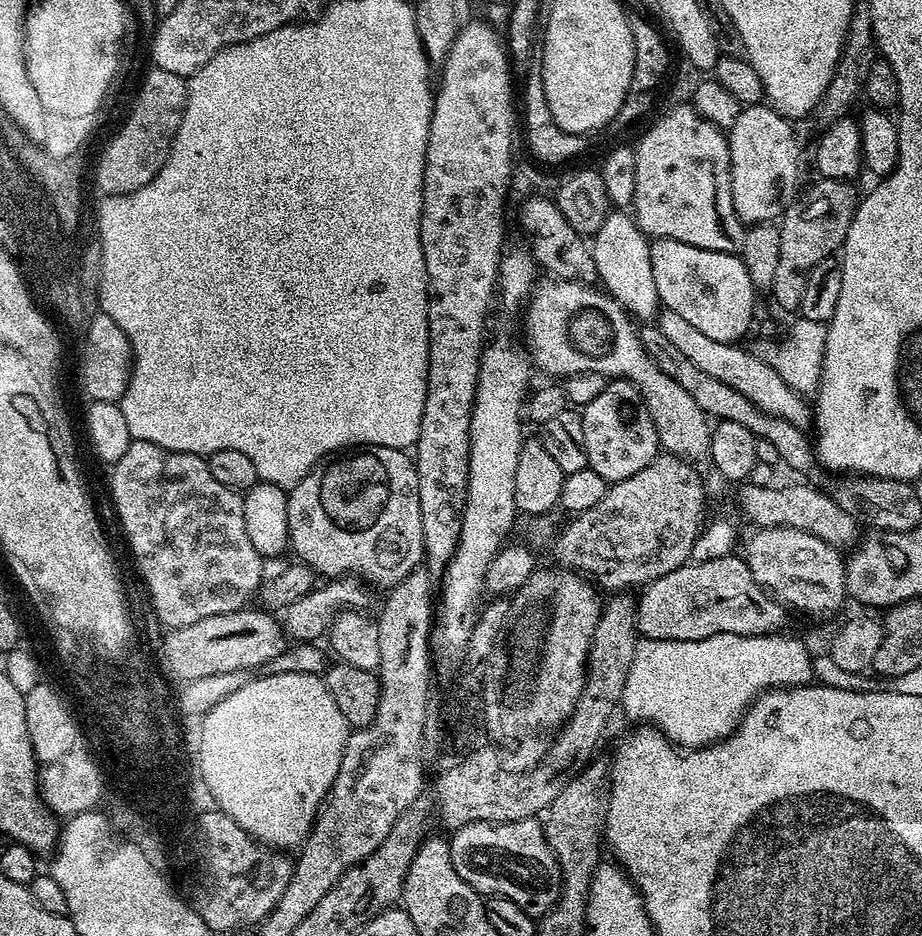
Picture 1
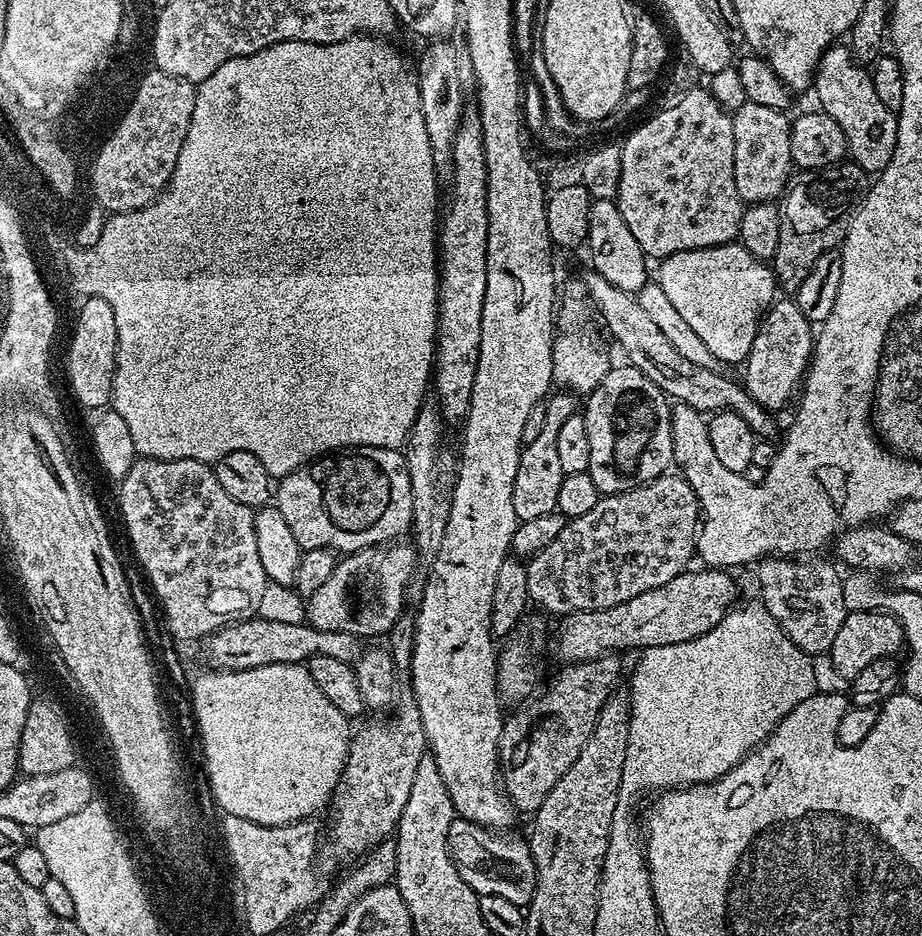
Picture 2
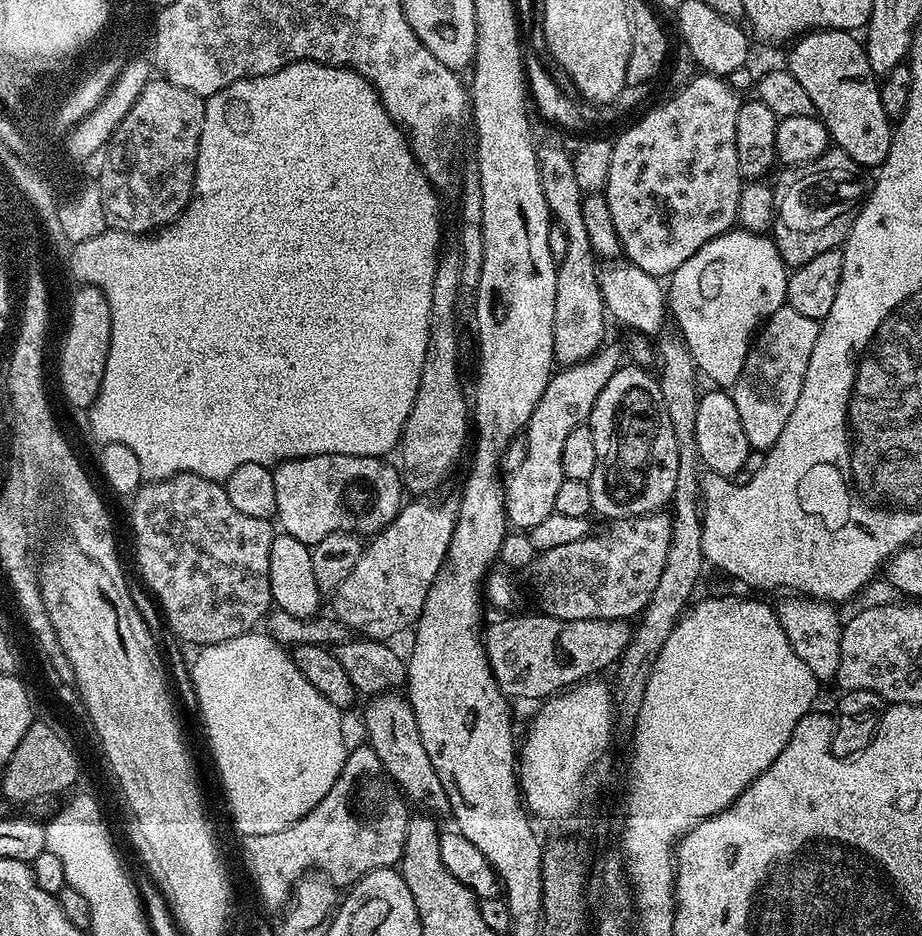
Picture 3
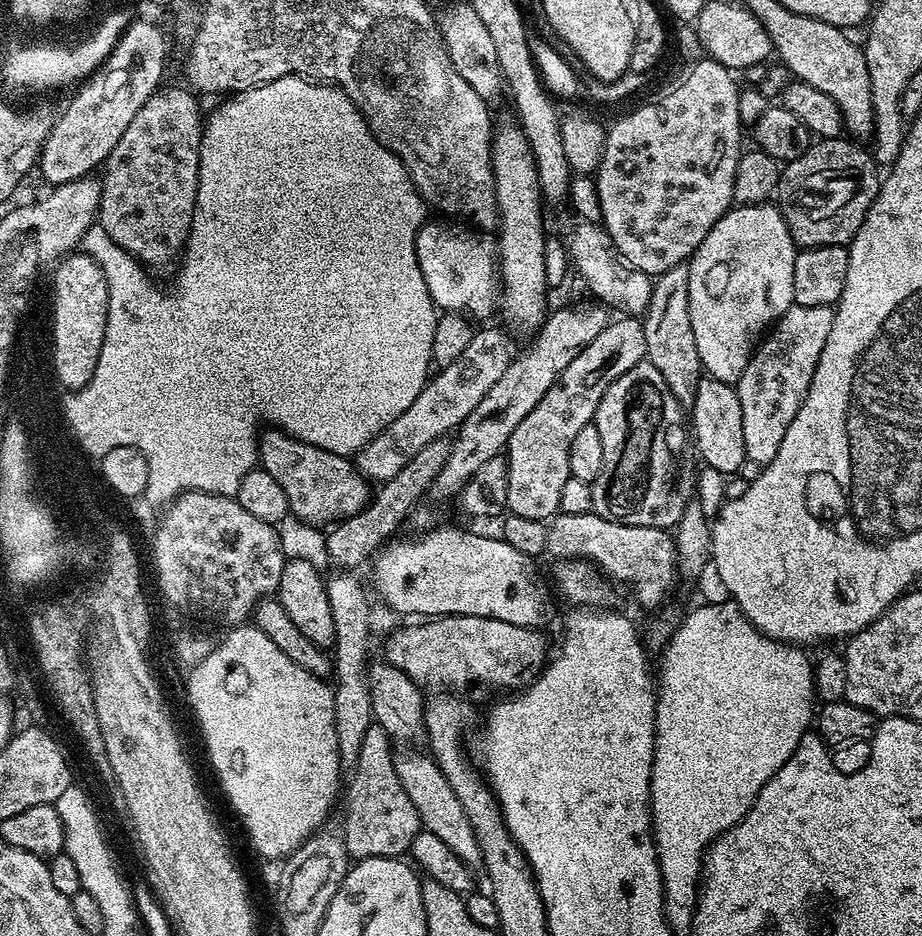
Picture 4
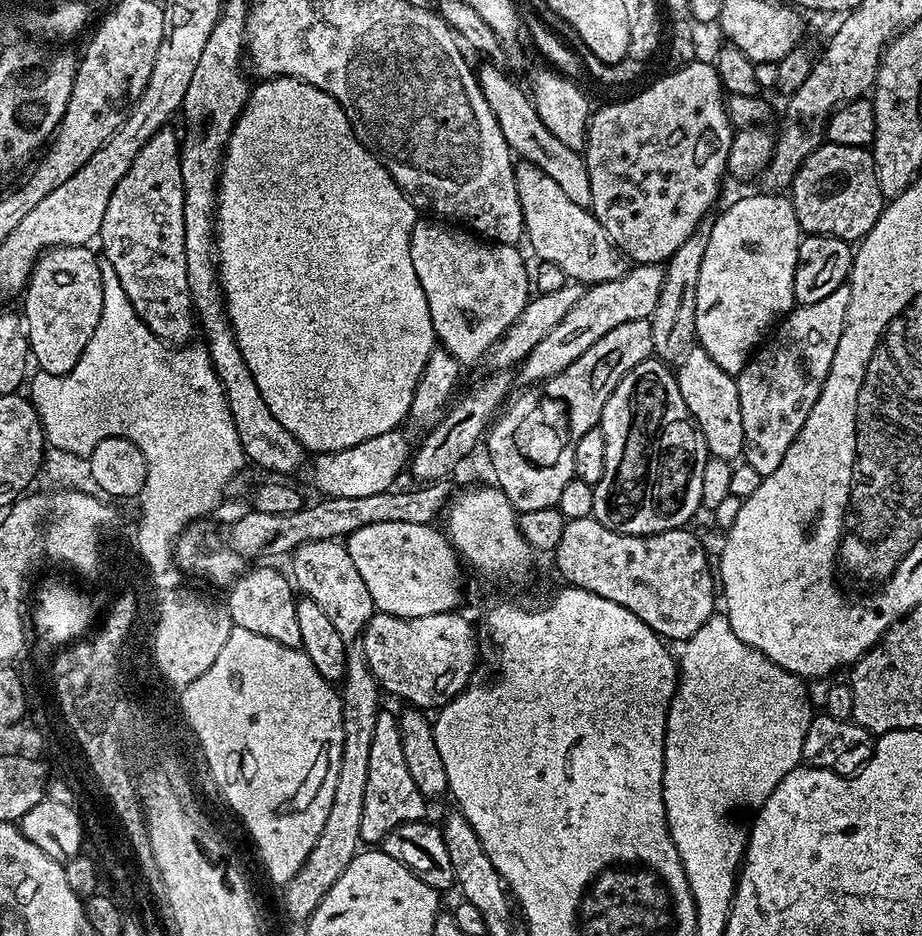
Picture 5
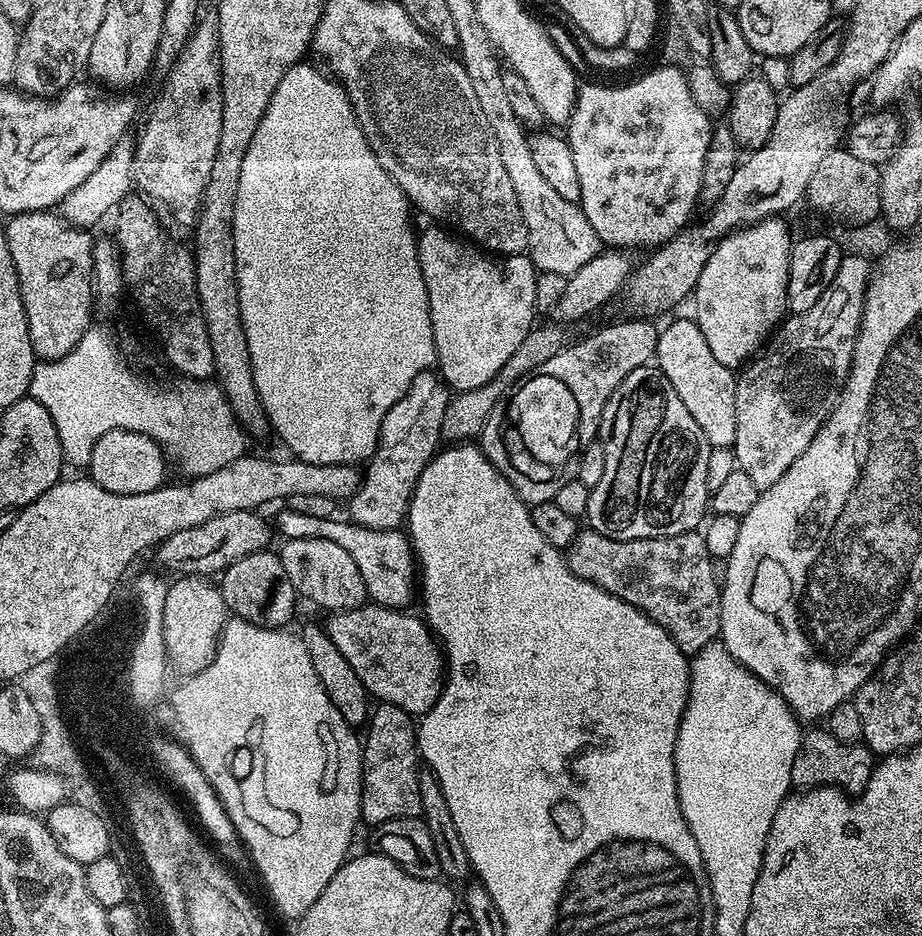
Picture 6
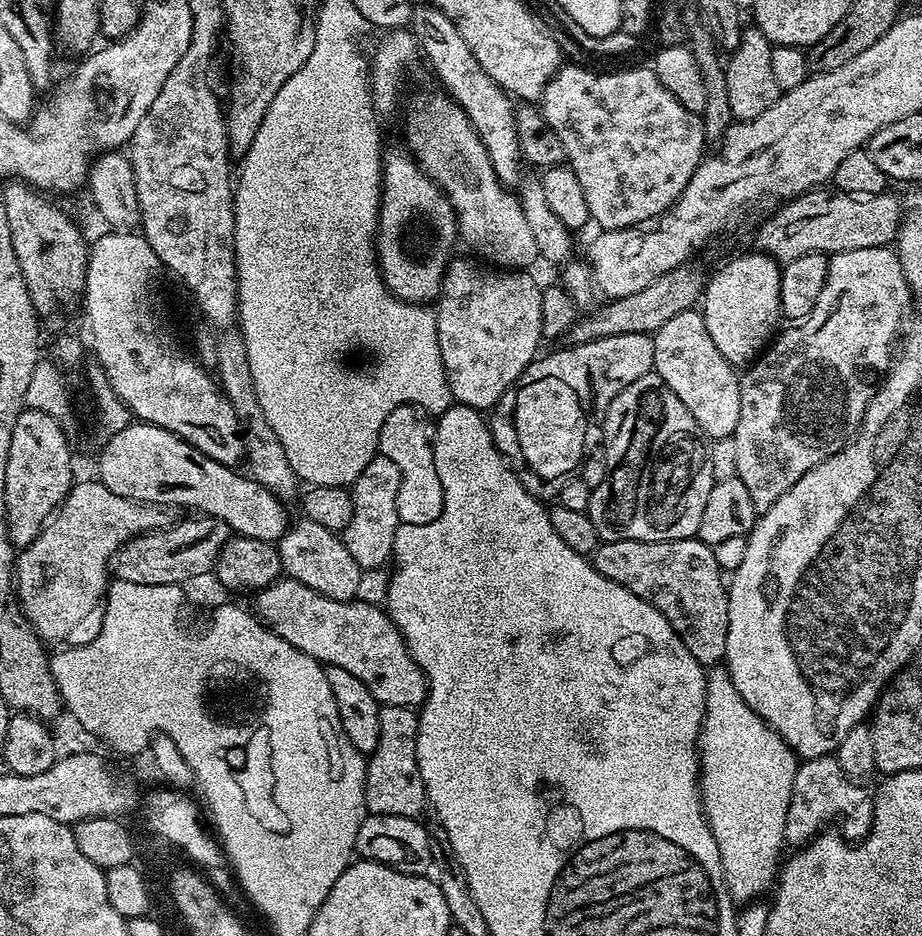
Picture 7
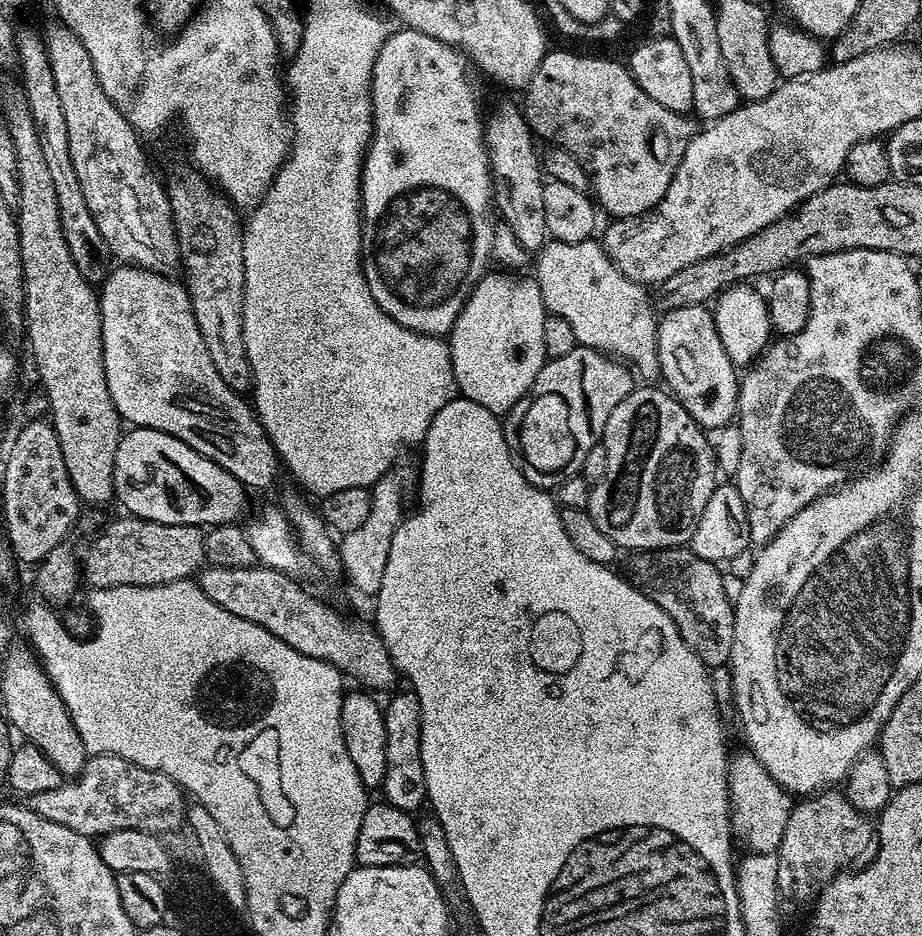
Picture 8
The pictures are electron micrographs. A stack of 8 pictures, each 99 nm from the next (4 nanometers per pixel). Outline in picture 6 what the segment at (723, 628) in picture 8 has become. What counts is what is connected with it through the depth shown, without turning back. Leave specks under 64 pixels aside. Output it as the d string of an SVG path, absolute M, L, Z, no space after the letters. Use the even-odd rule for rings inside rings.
M591 530L577 531L574 542L566 549L570 570L586 582L622 598L642 614L649 616L686 654L701 652L720 635L720 590L718 568L709 554L699 531L677 536L659 536L656 540L611 540Z

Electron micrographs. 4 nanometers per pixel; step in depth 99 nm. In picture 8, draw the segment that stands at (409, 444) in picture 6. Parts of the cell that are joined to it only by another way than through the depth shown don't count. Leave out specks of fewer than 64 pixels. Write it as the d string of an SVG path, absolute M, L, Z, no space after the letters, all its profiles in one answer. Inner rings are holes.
M394 474L383 476L370 489L370 511L368 518L358 529L345 533L339 541L340 563L343 575L362 594L373 597L381 588L383 571L389 558L390 543L394 530L404 517L402 510L402 484Z

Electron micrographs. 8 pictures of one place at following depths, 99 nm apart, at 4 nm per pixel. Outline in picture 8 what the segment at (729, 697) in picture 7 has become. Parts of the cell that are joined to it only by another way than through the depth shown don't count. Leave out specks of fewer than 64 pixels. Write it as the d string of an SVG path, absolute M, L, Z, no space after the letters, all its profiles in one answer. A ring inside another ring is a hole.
M743 750L731 757L728 765L728 803L732 835L745 844L749 853L773 852L782 842L786 822L792 813L793 797L770 778L770 774L753 756L751 751Z

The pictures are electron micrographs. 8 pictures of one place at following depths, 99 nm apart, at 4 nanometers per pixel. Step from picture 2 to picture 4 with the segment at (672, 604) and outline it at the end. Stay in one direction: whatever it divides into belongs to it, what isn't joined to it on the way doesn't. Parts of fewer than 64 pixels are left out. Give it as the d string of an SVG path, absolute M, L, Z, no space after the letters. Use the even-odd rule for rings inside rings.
M437 616L435 618L428 618L425 619L423 622L408 622L408 625L405 628L400 628L397 632L392 632L388 636L388 641L384 644L384 656L383 659L387 661L389 664L393 664L394 666L398 666L398 670L402 670L402 674L406 674L409 678L413 680L419 686L420 689L427 690L429 693L436 694L439 693L441 690L460 690L456 688L464 688L467 686L471 680L481 680L484 684L493 684L496 688L516 688L512 690L523 690L528 687L529 684L532 683L533 680L536 679L537 676L540 675L541 672L544 671L544 666L546 661L549 659L550 656L550 648L548 652L548 640L544 637L545 633L541 631L539 628L527 628L526 626L514 626L510 622L498 622L498 618L478 618L477 616Z

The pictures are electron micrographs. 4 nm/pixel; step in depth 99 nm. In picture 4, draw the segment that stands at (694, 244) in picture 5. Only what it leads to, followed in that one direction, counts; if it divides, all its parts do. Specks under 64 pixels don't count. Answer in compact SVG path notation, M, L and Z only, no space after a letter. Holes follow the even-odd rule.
M687 263L666 270L652 281L652 293L648 311L643 313L646 334L646 358L666 378L670 394L680 403L681 409L690 410L698 394L702 369L698 358L698 346L694 343L694 329L690 327L690 290Z

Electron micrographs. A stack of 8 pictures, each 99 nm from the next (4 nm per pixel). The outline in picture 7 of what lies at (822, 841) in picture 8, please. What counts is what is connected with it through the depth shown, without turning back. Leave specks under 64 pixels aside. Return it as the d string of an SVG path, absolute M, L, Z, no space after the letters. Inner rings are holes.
M835 755L803 761L796 769L790 806L786 810L785 841L792 846L803 846L829 826L835 826L849 842L863 840L872 830L874 800L871 795L864 796L860 787L845 774Z

